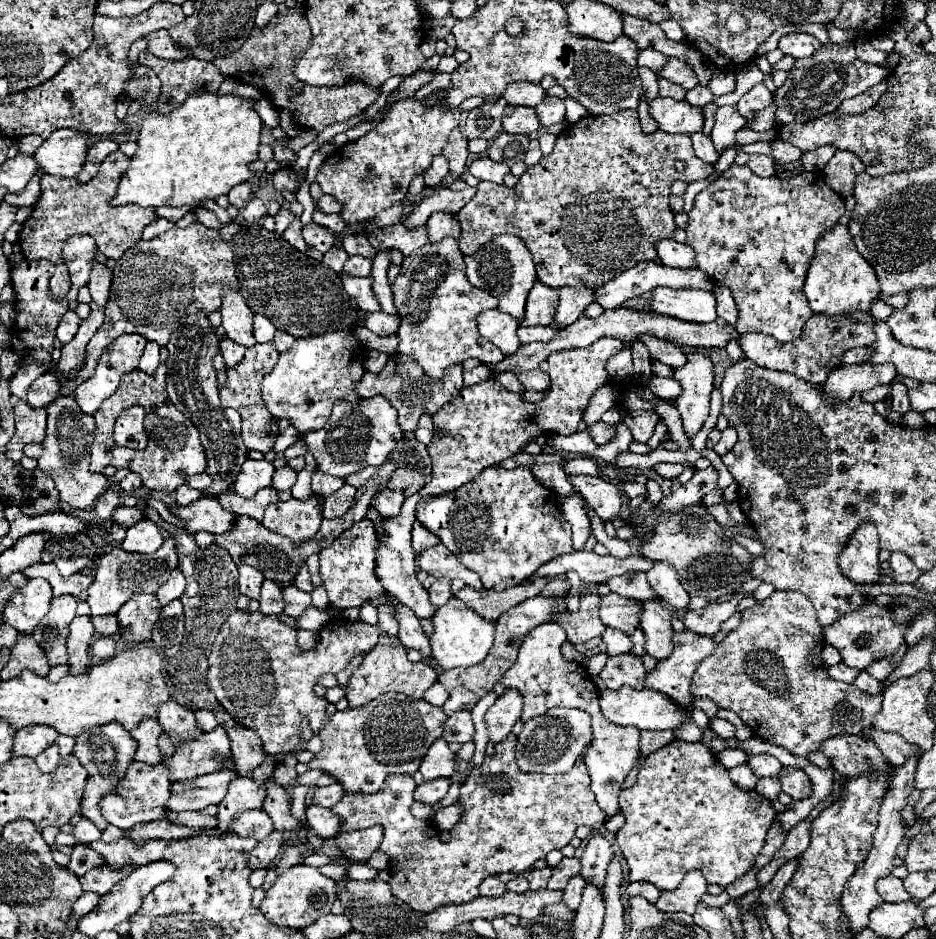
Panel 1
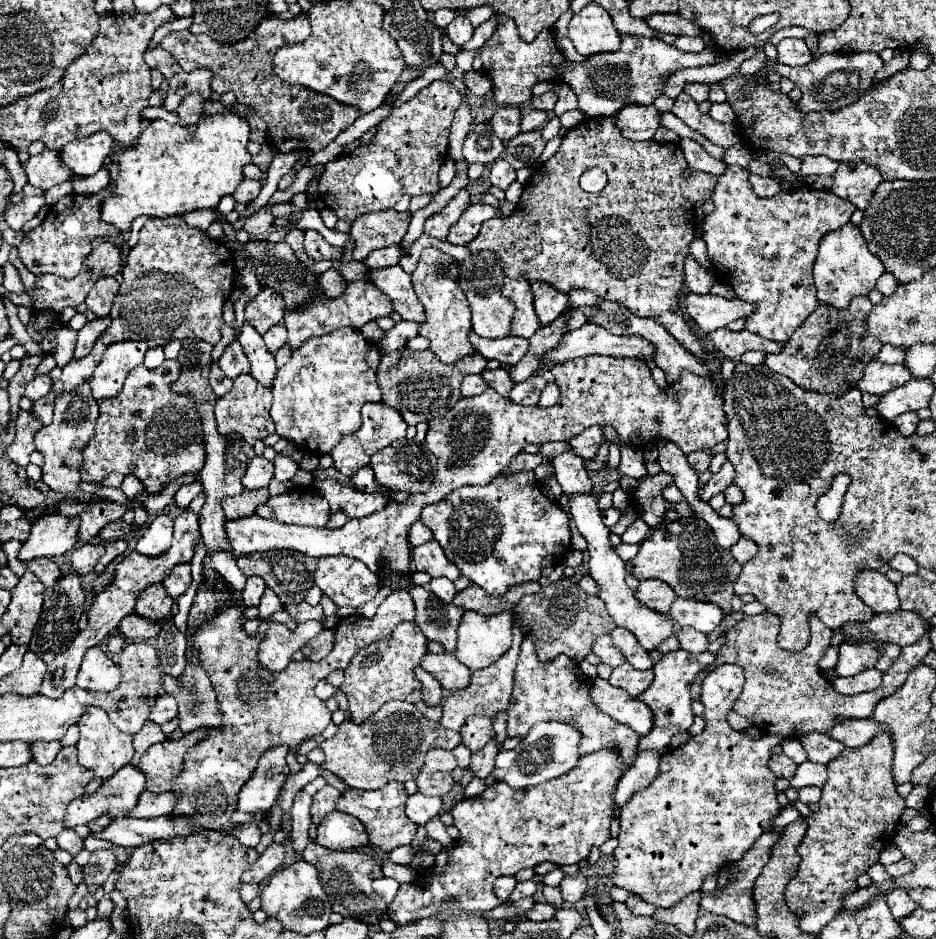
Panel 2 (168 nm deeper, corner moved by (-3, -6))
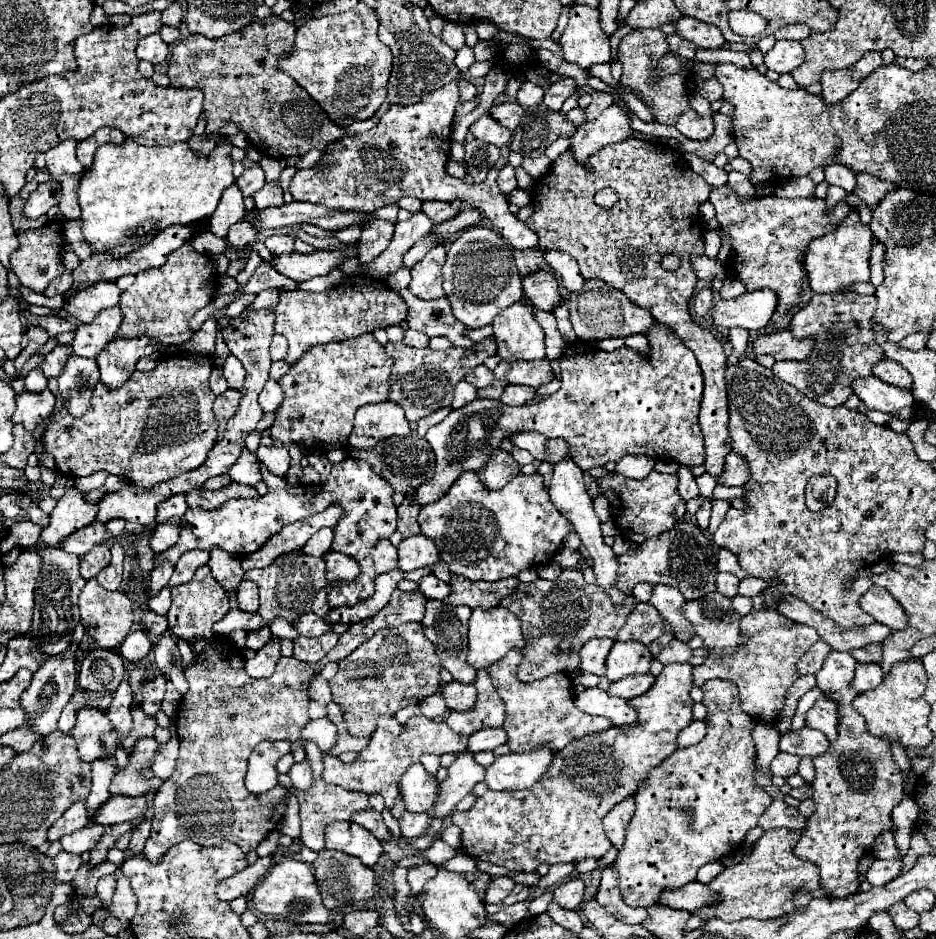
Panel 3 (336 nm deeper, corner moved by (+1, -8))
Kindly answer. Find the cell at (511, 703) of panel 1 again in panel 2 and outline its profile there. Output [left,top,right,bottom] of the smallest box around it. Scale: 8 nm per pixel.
[470,738,502,778]

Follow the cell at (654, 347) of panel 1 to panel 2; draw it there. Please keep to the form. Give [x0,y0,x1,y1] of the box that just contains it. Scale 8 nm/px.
[542,322,656,364]

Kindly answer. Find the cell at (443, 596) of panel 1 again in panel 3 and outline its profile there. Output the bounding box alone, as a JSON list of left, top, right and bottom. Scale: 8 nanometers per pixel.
[418,574,450,600]

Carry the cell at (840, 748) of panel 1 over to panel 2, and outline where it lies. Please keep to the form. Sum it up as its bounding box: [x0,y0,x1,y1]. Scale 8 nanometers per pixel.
[800,734,846,764]

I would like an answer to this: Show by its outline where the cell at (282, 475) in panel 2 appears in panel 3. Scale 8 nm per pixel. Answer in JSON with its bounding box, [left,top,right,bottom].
[256,444,290,476]

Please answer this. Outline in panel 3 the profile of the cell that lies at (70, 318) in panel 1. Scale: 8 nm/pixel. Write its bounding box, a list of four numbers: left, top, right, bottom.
[42,346,72,378]

